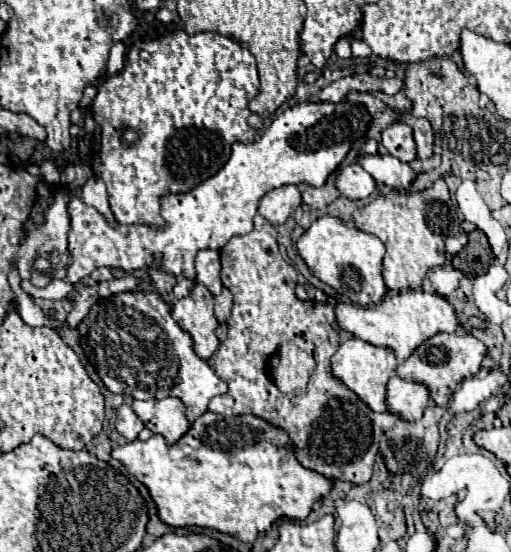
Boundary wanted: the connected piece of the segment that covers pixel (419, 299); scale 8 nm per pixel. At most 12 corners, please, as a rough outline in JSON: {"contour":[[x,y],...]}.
{"contour":[[437,293],[385,295],[367,309],[337,303],[341,329],[405,361],[459,327]]}

